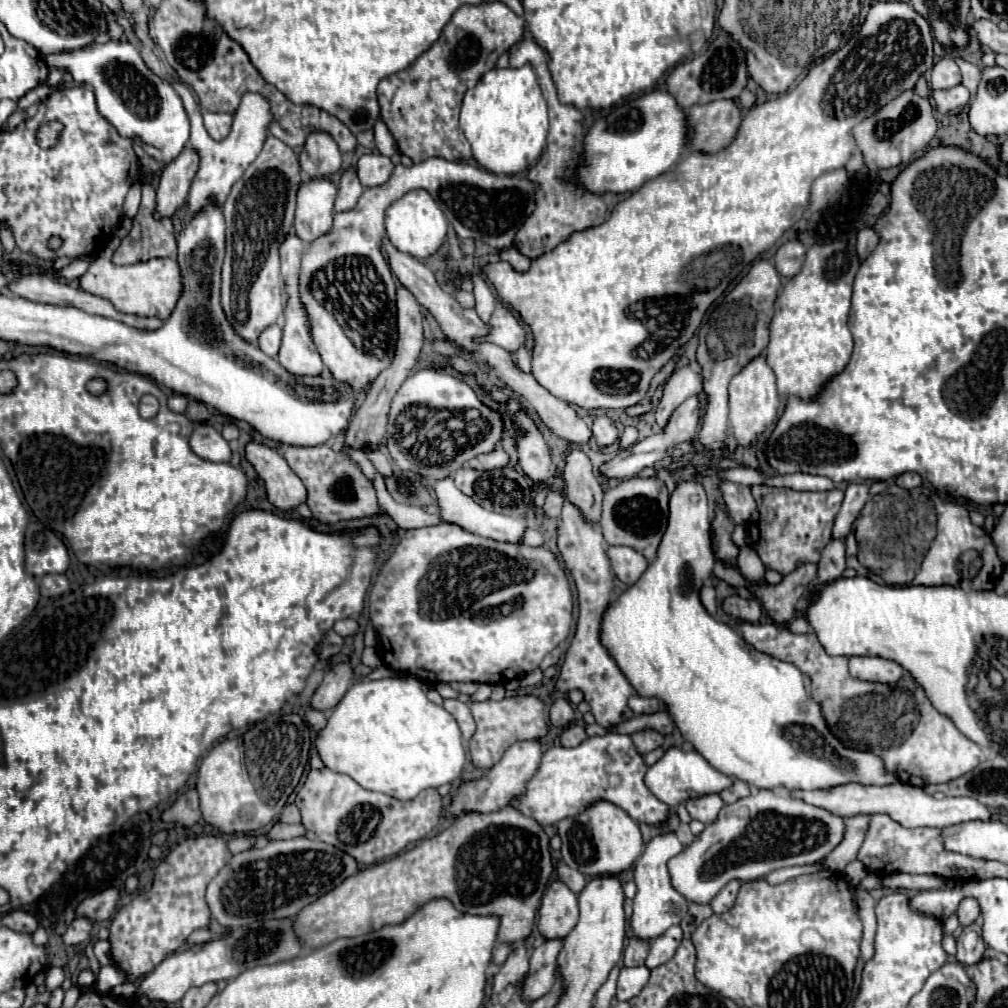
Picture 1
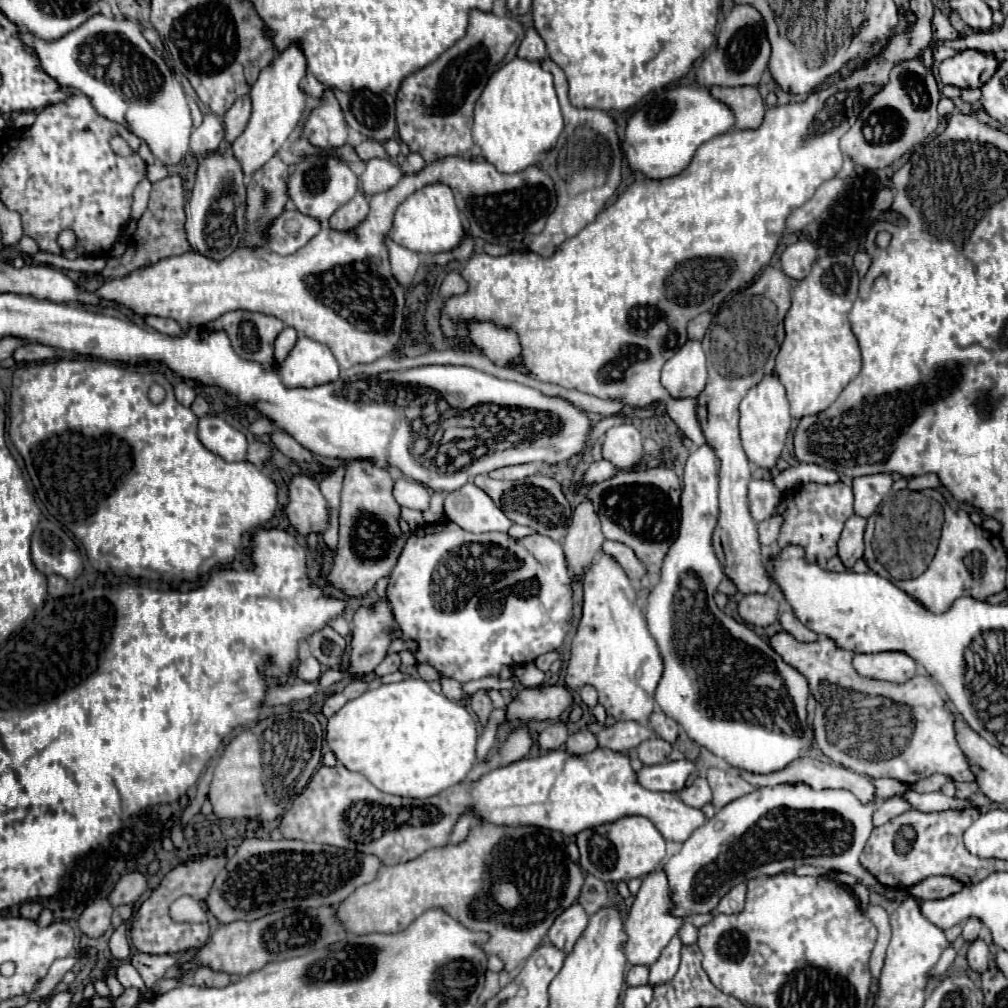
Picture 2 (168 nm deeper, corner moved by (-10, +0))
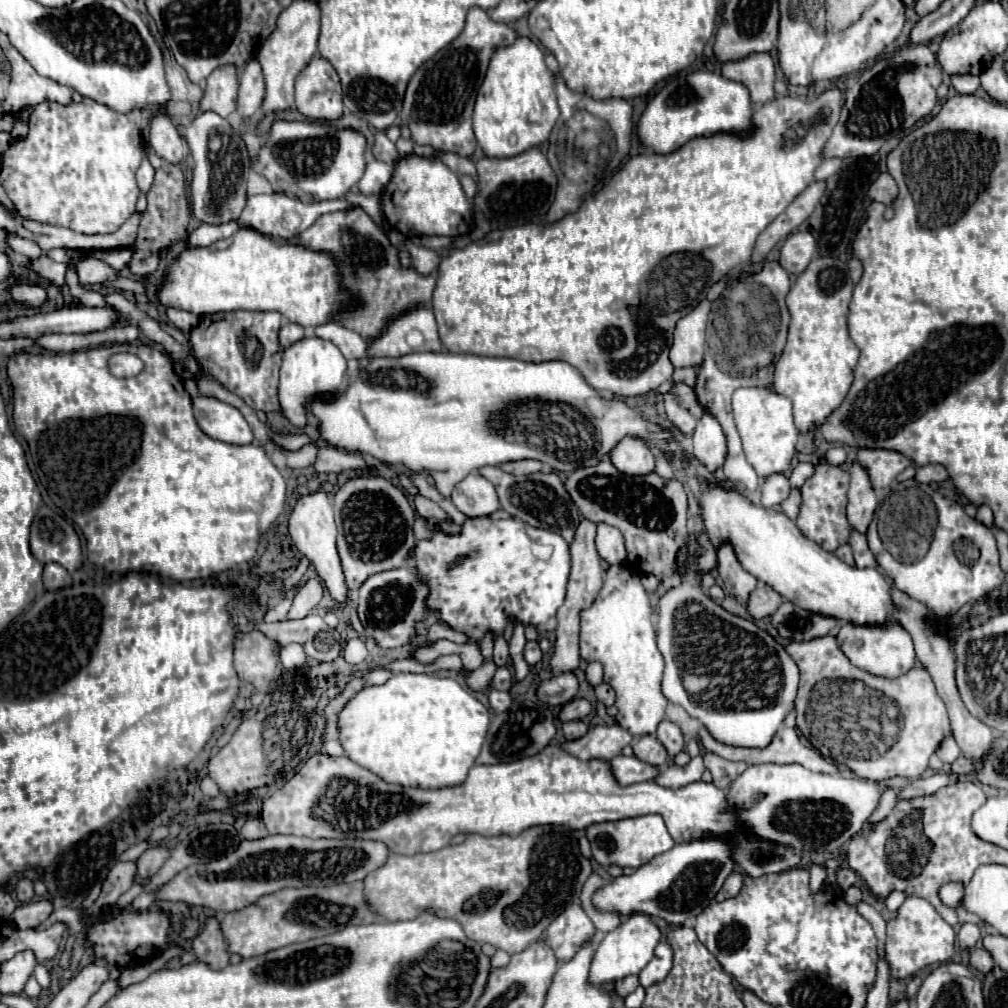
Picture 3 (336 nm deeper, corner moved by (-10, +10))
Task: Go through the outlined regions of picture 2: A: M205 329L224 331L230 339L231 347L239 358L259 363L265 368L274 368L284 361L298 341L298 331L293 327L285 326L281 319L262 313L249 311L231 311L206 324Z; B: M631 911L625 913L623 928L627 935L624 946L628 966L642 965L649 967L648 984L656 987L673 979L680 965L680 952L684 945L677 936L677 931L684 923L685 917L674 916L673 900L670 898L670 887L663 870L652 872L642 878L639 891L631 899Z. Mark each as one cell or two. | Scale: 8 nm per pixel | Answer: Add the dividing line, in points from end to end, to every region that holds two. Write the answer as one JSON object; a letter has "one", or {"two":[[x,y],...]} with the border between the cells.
{"A":{"two":[[285,326],[273,341],[275,365]]},"B":{"two":[[676,936],[662,948],[660,955],[648,966]]}}

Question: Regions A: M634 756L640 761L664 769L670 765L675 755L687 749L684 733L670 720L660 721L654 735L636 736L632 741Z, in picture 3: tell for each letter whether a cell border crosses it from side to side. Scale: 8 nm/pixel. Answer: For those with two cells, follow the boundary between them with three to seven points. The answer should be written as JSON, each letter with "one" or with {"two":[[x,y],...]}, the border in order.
{"A":{"two":[[654,733],[667,751],[670,760]]}}

